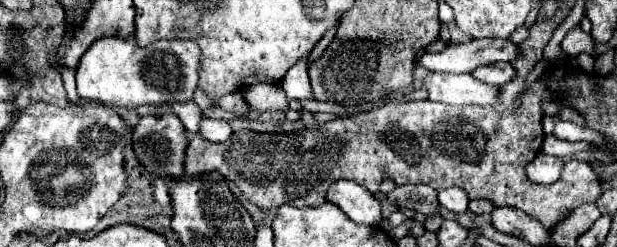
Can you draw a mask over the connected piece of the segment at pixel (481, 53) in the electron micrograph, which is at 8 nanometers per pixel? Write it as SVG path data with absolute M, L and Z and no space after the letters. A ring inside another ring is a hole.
M481 38L467 44L447 44L439 54L423 54L417 64L431 72L473 72L479 66L497 62L513 62L519 56L519 46L511 40Z

